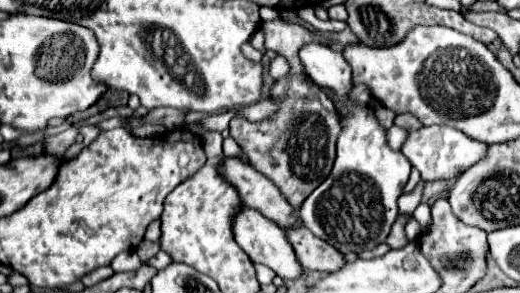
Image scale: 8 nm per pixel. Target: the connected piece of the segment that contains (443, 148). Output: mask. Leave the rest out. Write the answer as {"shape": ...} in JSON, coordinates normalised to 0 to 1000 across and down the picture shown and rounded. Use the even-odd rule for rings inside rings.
{"shape":[[[831,427],[831,433],[808,433],[800,447],[785,447],[785,468],[773,495],[773,522],[808,584],[815,618],[838,618],[892,590],[904,563],[912,563],[935,529],[935,495],[896,468],[888,447],[865,427]]]}

